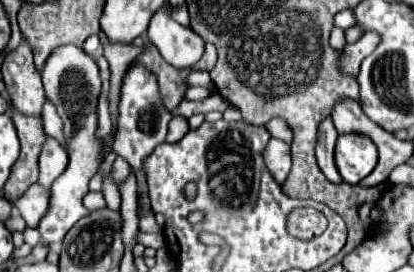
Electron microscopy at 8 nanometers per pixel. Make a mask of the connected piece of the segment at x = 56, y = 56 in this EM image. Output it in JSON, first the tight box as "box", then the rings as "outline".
{"box":[37,46,105,250],"outline":[[[61,46],[53,50],[49,56],[49,62],[45,64],[43,70],[43,88],[47,98],[57,106],[57,112],[63,120],[65,128],[65,138],[69,144],[69,166],[53,182],[51,186],[51,200],[49,200],[49,210],[41,218],[37,230],[41,234],[41,244],[47,248],[57,250],[67,234],[67,230],[85,214],[85,206],[81,204],[83,196],[89,192],[87,182],[91,176],[97,172],[97,166],[101,164],[101,158],[105,154],[103,140],[97,142],[93,138],[93,130],[97,128],[97,96],[101,92],[101,80],[99,80],[99,68],[91,56],[87,56],[81,48],[77,46]]]}

